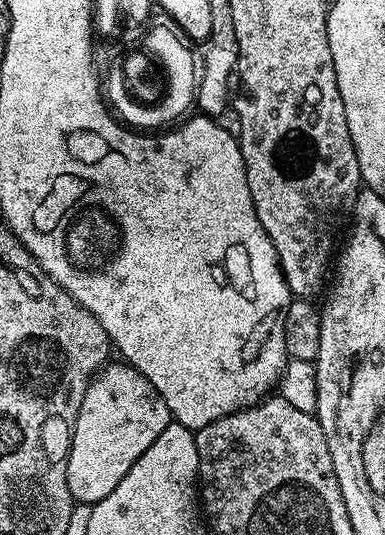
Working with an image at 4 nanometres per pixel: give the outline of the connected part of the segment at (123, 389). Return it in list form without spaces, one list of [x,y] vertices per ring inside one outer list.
[[[107,364],[90,378],[90,386],[80,403],[78,421],[74,425],[74,440],[70,443],[68,487],[75,502],[83,505],[95,505],[97,501],[104,499],[104,495],[112,495],[112,491],[116,491],[116,483],[120,483],[120,479],[128,475],[132,463],[136,463],[136,459],[140,459],[140,455],[144,455],[144,451],[148,451],[148,447],[156,443],[164,427],[172,424],[170,409],[156,387],[152,387],[152,383],[131,365],[114,364]]]

